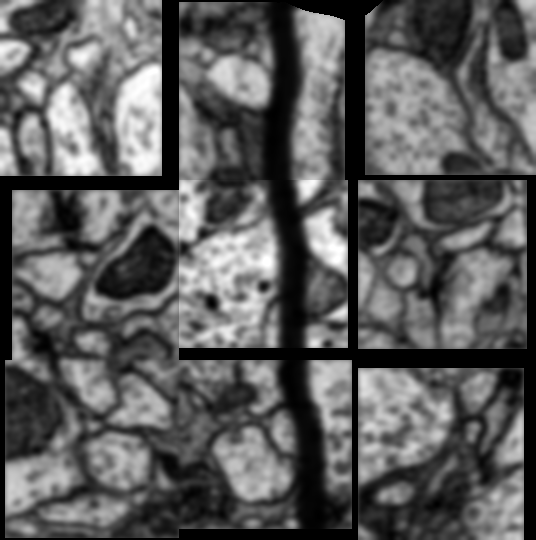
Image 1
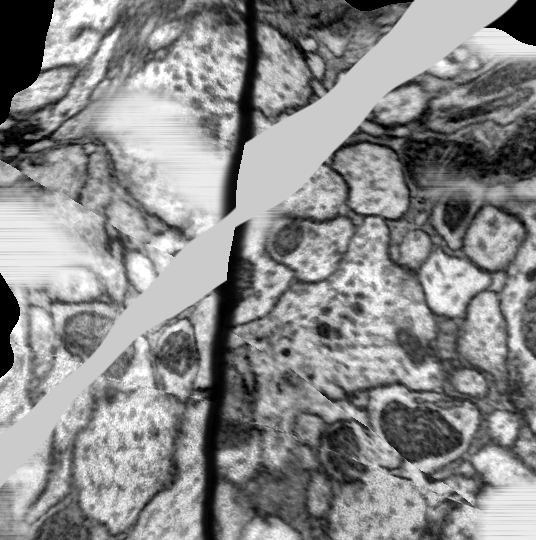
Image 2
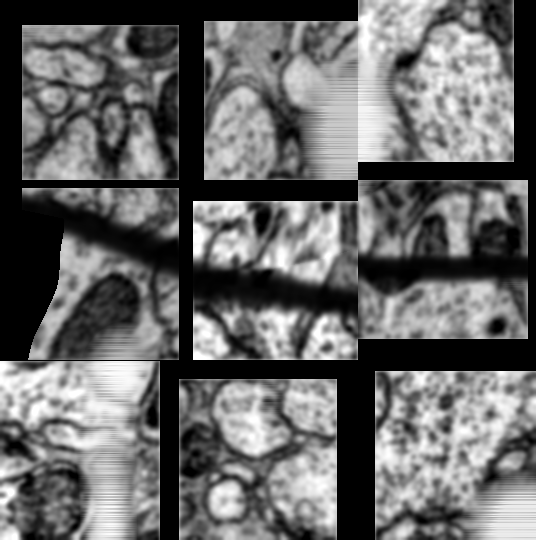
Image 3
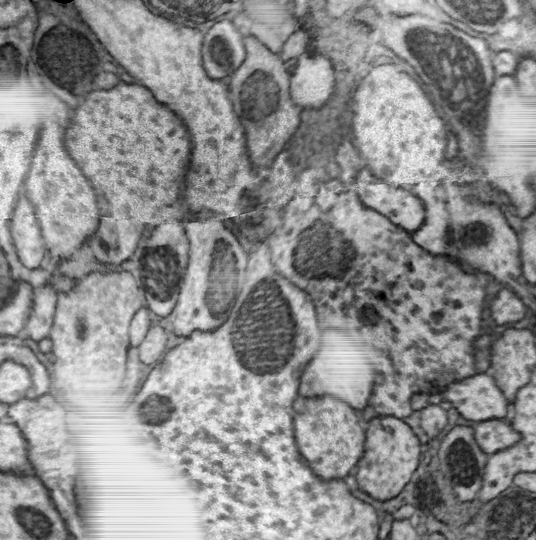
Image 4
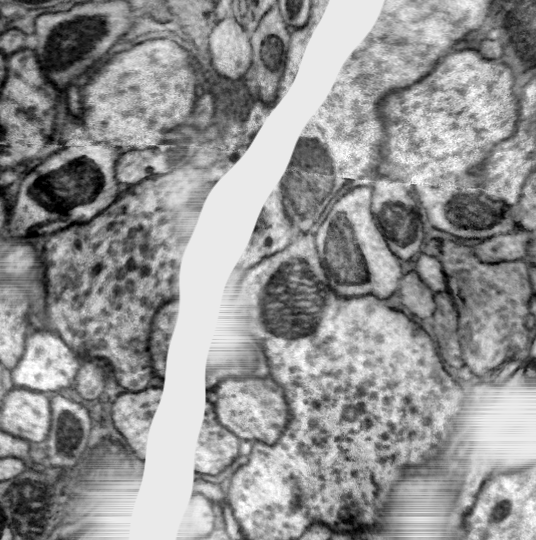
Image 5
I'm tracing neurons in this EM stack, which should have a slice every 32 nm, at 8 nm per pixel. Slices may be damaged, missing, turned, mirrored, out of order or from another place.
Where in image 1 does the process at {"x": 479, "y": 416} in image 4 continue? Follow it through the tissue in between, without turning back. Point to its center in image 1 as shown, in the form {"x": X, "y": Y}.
{"x": 146, "y": 408}

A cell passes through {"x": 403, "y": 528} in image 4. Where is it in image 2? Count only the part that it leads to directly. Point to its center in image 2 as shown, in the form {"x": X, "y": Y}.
{"x": 396, "y": 106}

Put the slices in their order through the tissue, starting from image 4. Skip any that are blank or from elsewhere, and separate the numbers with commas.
4, 3, 5, 2, 1

